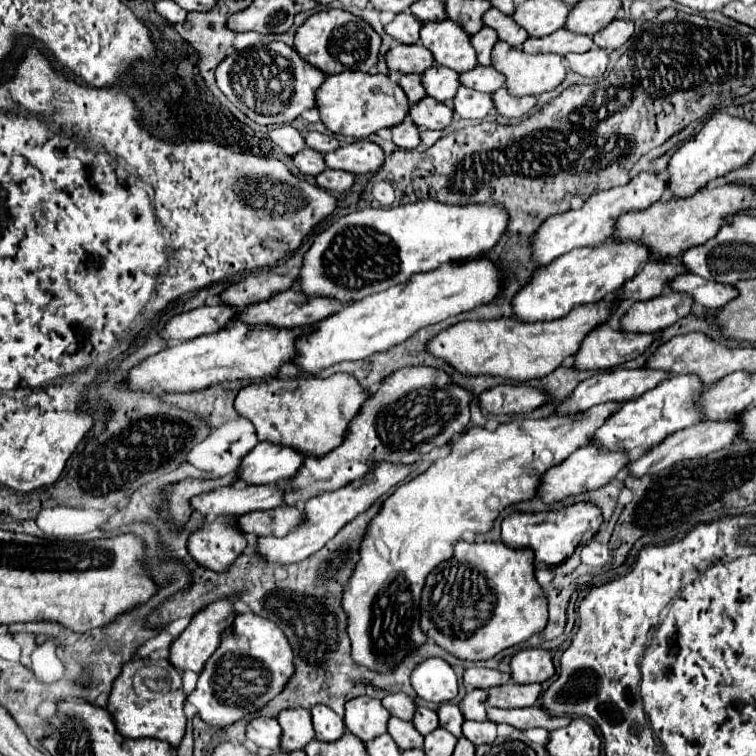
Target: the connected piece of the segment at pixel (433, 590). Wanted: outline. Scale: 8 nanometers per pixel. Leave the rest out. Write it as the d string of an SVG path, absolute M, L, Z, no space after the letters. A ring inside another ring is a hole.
M458 541L454 545L454 555L450 561L444 561L444 565L438 565L426 579L424 591L422 591L422 603L420 603L420 625L422 631L426 633L428 639L434 639L436 645L440 645L442 649L446 649L448 653L452 653L458 659L470 659L470 661L480 661L480 659L492 659L494 655L498 655L500 651L518 645L522 641L526 641L528 637L532 637L534 633L540 633L546 625L546 613L548 613L548 605L546 605L546 595L542 591L542 587L534 581L534 553L530 553L528 549L508 549L504 543L494 543L494 541L486 541L486 543L466 543L466 541Z

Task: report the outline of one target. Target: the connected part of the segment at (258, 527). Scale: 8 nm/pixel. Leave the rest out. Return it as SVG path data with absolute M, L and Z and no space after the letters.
M276 507L270 511L258 511L258 513L246 513L242 517L236 517L236 527L246 535L286 535L290 529L298 527L298 521L302 521L302 513L294 509Z

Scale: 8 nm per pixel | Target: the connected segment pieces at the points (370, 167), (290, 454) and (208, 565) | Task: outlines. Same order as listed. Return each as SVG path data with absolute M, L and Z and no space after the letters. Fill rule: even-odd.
M356 141L324 155L330 169L344 169L350 173L374 173L384 165L384 151L372 141Z
M258 443L240 463L238 481L248 485L274 485L280 479L292 477L302 467L304 457L290 449L270 443Z
M218 517L214 523L206 525L204 529L192 533L188 537L188 553L190 557L204 569L210 569L214 573L224 573L230 569L230 565L242 555L242 551L246 549L246 539L242 533L238 533L238 529L234 529L234 525L226 525L226 521L232 521L232 519L224 519L224 517Z

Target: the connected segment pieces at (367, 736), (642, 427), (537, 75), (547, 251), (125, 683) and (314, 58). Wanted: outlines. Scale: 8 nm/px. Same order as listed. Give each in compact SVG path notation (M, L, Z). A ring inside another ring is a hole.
M364 695L350 699L346 703L344 723L364 743L376 739L378 735L384 735L388 731L388 721L390 721L390 713L380 703L380 699Z
M674 375L662 383L658 383L654 389L646 391L638 399L626 401L618 413L612 413L606 423L594 431L592 445L610 449L610 451L632 451L636 447L650 449L658 445L658 441L664 441L674 431L686 429L690 425L696 425L702 419L700 409L694 405L696 395L702 391L702 383L696 375Z
M498 41L492 49L492 65L506 75L506 87L510 89L512 95L522 97L522 95L542 95L546 91L556 89L568 73L566 61L562 55L556 53L542 53L542 55L530 55L530 53L522 53L520 47L508 47L506 41Z
M640 173L636 175L628 185L622 187L612 187L600 193L594 193L592 197L586 199L582 209L570 209L560 215L550 215L538 231L530 237L532 245L532 259L536 265L548 265L556 257L576 249L576 247L600 247L604 245L614 231L614 223L622 213L632 213L632 211L644 211L652 203L656 203L666 191L666 183L660 181L652 173Z
M132 659L122 667L122 673L112 683L110 699L108 699L108 711L118 727L118 733L126 739L138 739L138 737L154 737L160 741L166 741L172 749L178 749L178 745L184 739L186 733L186 715L184 715L184 701L186 695L182 691L182 675L178 669L174 669L166 659L156 661L156 671L162 675L156 675L156 689L148 691L152 695L142 697L134 687L134 677L142 667L148 667L152 661L146 659Z
M342 9L318 11L310 15L306 23L298 27L294 39L294 47L304 57L304 61L322 69L326 75L336 75L342 73L344 69L364 71L364 73L370 71L378 63L380 45L382 45L382 37L372 29L368 21Z

